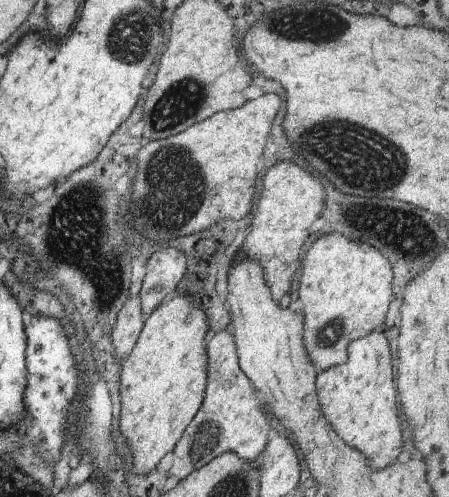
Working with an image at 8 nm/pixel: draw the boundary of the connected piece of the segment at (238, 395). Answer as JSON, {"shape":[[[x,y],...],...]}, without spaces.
{"shape":[[[229,327],[224,330],[217,329],[207,341],[208,382],[203,406],[184,431],[179,444],[176,444],[174,462],[169,470],[170,476],[176,477],[179,481],[226,452],[234,452],[242,460],[250,462],[267,448],[266,440],[270,426],[254,394],[255,386],[247,377],[247,373],[238,366],[236,346],[232,336],[228,334],[229,330]]]}

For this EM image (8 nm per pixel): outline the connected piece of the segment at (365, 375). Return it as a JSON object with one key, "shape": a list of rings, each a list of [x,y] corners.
{"shape":[[[374,330],[362,338],[356,339],[348,347],[348,360],[346,363],[329,368],[318,374],[316,388],[320,406],[324,416],[332,424],[332,428],[339,433],[340,438],[348,444],[360,450],[370,465],[376,470],[386,468],[388,464],[394,464],[402,450],[402,426],[400,426],[400,410],[396,404],[396,386],[394,386],[394,374],[392,374],[392,358],[388,340],[380,330]]]}

